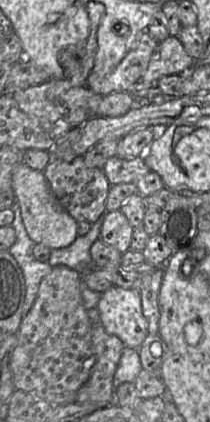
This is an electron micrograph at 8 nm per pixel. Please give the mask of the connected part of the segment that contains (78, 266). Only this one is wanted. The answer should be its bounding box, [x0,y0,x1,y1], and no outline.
[49,216,104,275]

